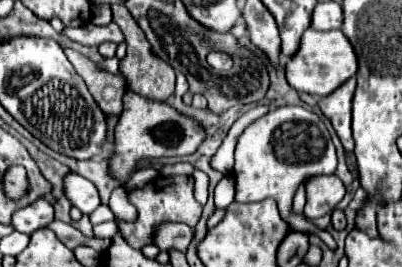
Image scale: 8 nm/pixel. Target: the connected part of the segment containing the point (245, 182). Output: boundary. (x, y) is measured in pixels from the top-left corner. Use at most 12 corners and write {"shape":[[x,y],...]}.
{"shape":[[277,107],[239,135],[235,201],[273,197],[293,231],[307,175],[337,169],[325,123]]}

